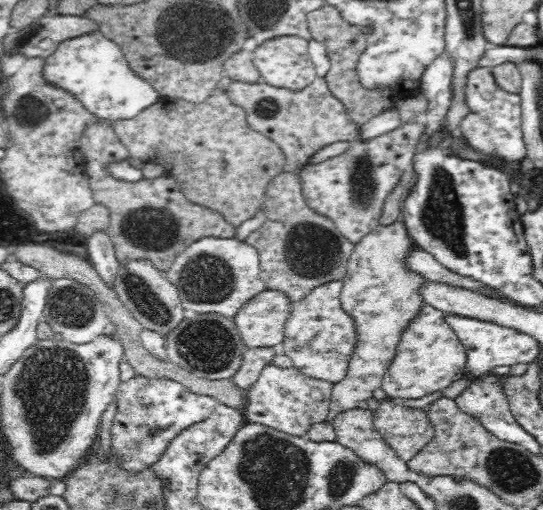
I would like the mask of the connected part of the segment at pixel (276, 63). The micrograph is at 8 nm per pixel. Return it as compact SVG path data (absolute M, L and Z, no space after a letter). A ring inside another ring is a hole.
M280 36L260 44L254 50L254 65L262 76L261 81L292 91L298 91L309 86L317 74L309 56L308 44L307 39L297 36Z

